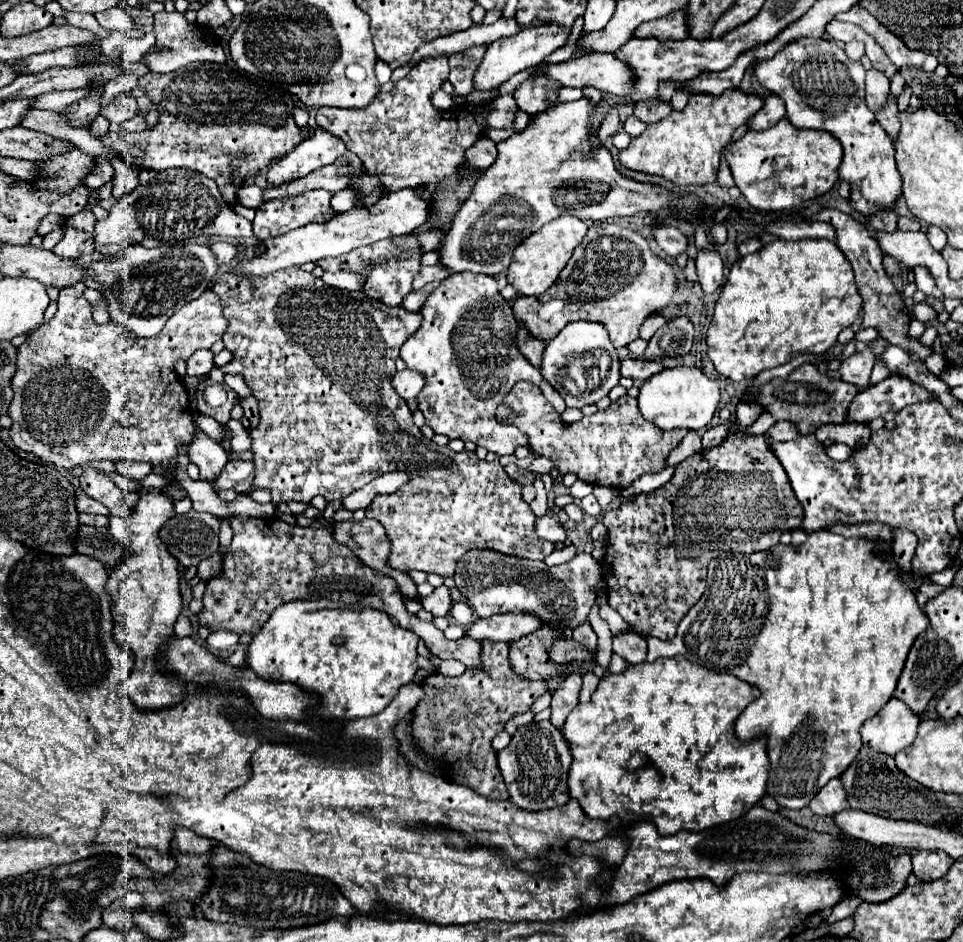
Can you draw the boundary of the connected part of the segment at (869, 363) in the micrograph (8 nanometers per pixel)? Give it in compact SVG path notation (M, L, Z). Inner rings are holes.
M866 347L862 351L856 351L840 365L840 377L848 383L854 383L858 389L866 389L870 385L870 373L874 367L876 355Z

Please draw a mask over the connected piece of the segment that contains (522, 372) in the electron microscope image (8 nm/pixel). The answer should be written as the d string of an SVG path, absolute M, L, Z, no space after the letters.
M452 273L448 279L444 279L428 297L428 301L422 307L422 325L418 331L406 339L406 343L400 347L400 357L404 359L408 369L416 369L426 377L424 389L418 393L418 409L426 417L426 425L434 429L434 433L448 435L450 439L462 439L472 441L478 447L484 447L498 455L512 455L518 445L526 445L526 435L520 433L516 427L500 425L494 419L494 409L500 405L500 401L508 395L512 385L516 381L532 381L540 387L548 403L562 413L566 409L564 399L560 393L548 385L540 369L528 363L528 359L520 353L516 345L516 331L518 321L512 317L510 303L500 295L496 277L492 275L480 275L480 273Z

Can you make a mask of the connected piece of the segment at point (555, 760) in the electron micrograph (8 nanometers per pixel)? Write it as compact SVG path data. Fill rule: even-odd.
M532 721L518 727L510 739L510 745L498 751L498 767L508 787L510 801L526 811L542 811L564 805L568 801L566 779L572 761L570 755L564 755L566 751L568 749L562 731L556 729L550 721Z

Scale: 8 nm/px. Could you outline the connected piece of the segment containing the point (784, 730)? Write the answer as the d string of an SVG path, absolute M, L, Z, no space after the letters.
M820 529L816 533L812 533L808 537L806 543L794 547L794 545L778 545L772 547L768 551L758 551L752 553L748 557L716 557L708 563L708 577L706 577L706 591L700 597L700 601L686 613L686 617L680 621L678 625L678 633L674 639L668 641L660 641L654 637L648 637L648 657L646 661L654 661L658 657L676 657L682 655L692 663L698 663L706 669L714 669L720 673L730 673L738 679L756 683L762 691L762 695L750 703L742 715L736 721L736 735L740 739L752 739L756 735L766 733L768 735L768 757L770 757L770 777L768 777L768 795L774 797L778 801L780 807L786 809L802 809L806 807L812 797L834 777L840 777L850 763L856 759L858 751L862 749L862 741L860 741L860 727L866 719L874 717L874 713L878 713L888 699L892 697L894 689L896 689L896 681L900 677L900 671L904 667L906 655L914 643L914 639L928 627L928 617L924 613L924 609L918 605L916 595L910 587L906 587L906 581L900 577L900 567L894 561L894 553L892 553L892 545L890 541L878 537L878 539L870 539L870 537L842 537L836 535L832 531Z

